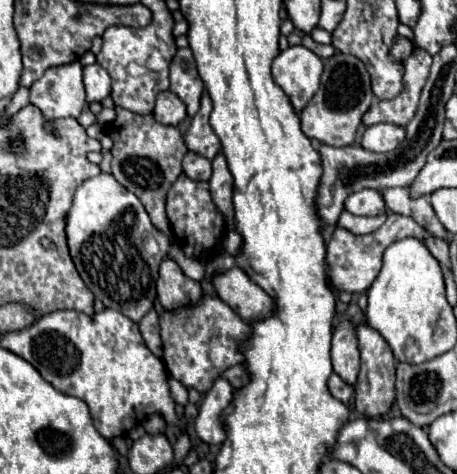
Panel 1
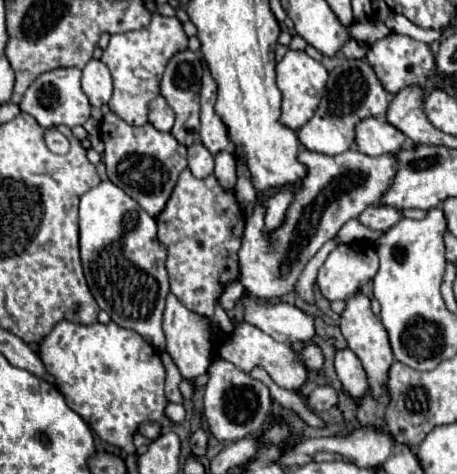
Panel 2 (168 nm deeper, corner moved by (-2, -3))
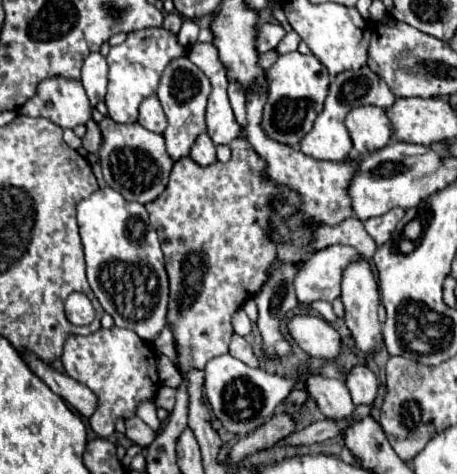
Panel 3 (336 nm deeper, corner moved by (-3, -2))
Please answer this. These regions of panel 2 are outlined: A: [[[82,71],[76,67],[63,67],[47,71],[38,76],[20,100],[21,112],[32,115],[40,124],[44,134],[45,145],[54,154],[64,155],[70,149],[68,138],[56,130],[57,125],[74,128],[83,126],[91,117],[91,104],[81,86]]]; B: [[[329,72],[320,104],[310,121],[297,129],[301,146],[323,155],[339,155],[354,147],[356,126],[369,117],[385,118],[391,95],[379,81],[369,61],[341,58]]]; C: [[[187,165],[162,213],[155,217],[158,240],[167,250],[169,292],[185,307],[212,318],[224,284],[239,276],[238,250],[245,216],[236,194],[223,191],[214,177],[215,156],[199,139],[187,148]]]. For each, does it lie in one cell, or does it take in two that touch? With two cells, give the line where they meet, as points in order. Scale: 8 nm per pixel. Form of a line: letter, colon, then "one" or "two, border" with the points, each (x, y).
A: one
B: one
C: two, border (187, 167), (196, 178), (212, 175)

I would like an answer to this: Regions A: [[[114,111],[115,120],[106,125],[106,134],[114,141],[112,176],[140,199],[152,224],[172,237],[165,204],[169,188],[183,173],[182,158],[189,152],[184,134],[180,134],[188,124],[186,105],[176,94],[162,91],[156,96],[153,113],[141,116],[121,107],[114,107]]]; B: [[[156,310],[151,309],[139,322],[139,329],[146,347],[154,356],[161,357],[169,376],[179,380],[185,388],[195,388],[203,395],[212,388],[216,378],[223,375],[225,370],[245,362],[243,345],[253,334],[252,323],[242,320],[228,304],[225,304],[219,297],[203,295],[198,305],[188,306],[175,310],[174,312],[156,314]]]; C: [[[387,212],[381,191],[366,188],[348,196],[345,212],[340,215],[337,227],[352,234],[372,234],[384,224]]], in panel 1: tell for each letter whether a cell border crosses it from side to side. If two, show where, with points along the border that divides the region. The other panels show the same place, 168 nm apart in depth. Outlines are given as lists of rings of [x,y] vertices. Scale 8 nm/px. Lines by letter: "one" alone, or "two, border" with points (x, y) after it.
A: two, border (153, 113), (154, 118), (159, 123), (181, 129)
B: two, border (159, 315), (158, 325), (162, 344), (162, 357)
C: two, border (345, 212), (356, 215), (385, 214)

